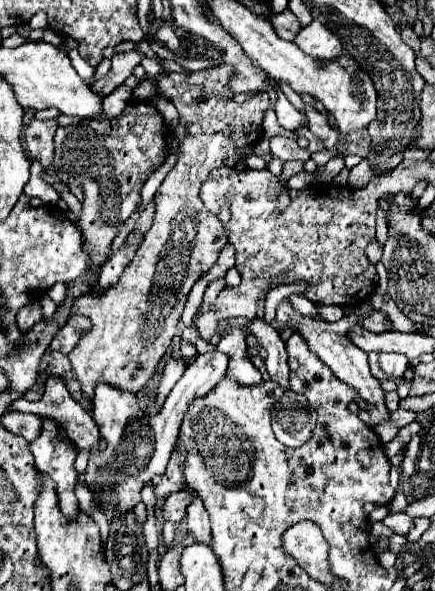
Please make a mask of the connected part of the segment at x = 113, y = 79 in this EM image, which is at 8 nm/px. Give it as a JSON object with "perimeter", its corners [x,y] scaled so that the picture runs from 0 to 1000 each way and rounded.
{"perimeter":[[[310,85],[260,91],[260,98],[255,98],[255,118],[237,132],[228,132],[218,139],[218,149],[228,149],[241,162],[255,159],[274,142],[283,142],[301,129],[306,115],[324,105],[324,98],[329,98],[329,91],[320,91]]]}

